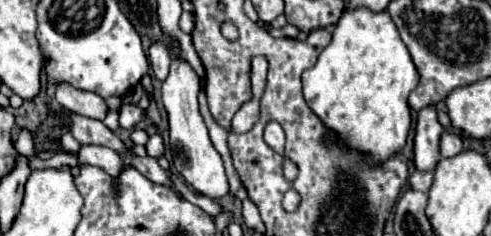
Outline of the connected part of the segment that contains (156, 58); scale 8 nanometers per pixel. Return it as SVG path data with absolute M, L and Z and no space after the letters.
M156 42L150 46L150 64L152 64L152 70L156 74L158 80L166 80L168 76L168 70L170 70L170 56L168 56L168 48L162 44L162 42Z

